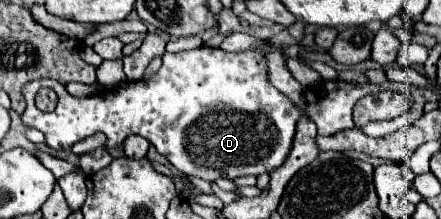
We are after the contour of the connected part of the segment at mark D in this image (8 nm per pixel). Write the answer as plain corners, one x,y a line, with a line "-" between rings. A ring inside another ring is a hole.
209,46
177,54
165,52
163,66
153,78
127,82
109,92
103,88
91,98
75,98
55,80
35,80
23,88
27,108
21,118
27,126
41,130
45,142
57,150
71,148
75,142
95,132
107,136
105,148
121,144
129,134
139,134
147,138
181,174
213,182
217,178
233,180
247,174
259,176
279,168
291,152
301,116
307,116
317,124
319,136
333,136
355,126
353,106
359,98
387,88
411,88
405,90
405,94
419,92
415,86
401,86
391,80
383,84
321,80
305,88
305,106
299,108
289,96
283,96
267,82
265,64
260,60
265,59
267,53
265,50
246,50
231,54
-
41,88
55,90
59,102
53,112
41,112
35,106
35,96

